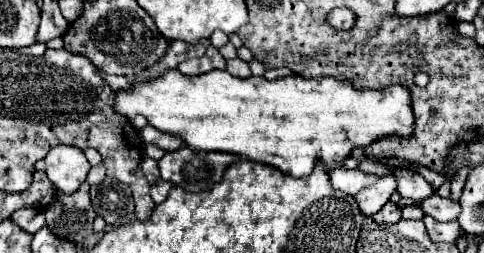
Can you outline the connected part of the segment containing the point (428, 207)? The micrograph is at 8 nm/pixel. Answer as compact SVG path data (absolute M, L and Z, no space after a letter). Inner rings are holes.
M432 194L432 198L426 198L420 202L420 208L424 210L426 216L432 216L438 222L450 222L458 218L460 206L452 198L442 198L438 194Z

